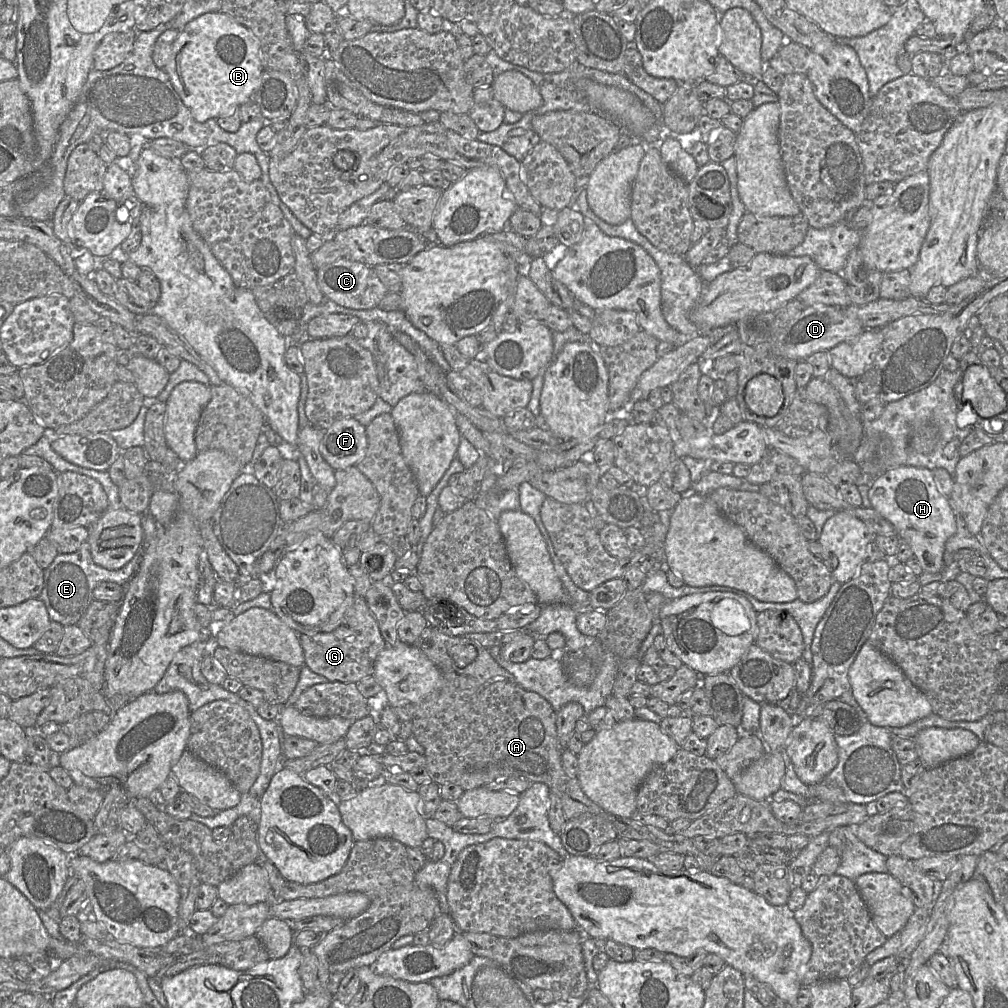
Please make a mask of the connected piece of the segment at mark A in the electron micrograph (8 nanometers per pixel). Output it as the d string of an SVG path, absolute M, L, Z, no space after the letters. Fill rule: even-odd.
M427 626L425 630L417 638L417 640L414 642L413 645L417 647L418 649L420 649L434 663L434 665L439 669L442 676L441 686L438 689L436 689L433 693L431 693L429 696L427 696L425 699L423 699L421 702L415 705L415 713L412 719L413 736L417 739L419 744L423 746L425 749L425 757L426 757L425 767L427 767L430 773L431 779L434 783L438 785L444 785L445 783L453 783L462 787L464 791L469 791L478 787L483 787L484 785L500 777L518 777L518 778L526 779L532 783L541 782L541 783L546 784L550 788L550 791L554 792L560 798L563 812L567 821L572 820L585 813L600 816L603 819L609 821L613 825L613 827L615 828L617 832L618 838L634 839L637 841L649 841L655 844L659 848L660 852L692 856L698 860L703 871L711 870L711 868L713 867L718 857L704 855L704 853L702 853L694 845L692 839L683 837L682 835L678 835L678 834L666 833L665 831L660 830L653 826L641 825L633 821L631 818L622 818L622 817L617 817L615 815L609 814L605 810L603 810L600 806L598 806L596 803L594 803L592 800L590 800L586 796L586 794L583 792L578 778L569 777L563 769L563 766L562 766L563 749L559 745L558 737L557 737L557 729L556 729L557 713L554 711L551 704L545 698L540 696L538 693L535 693L532 691L526 691L525 689L523 689L517 683L515 677L511 673L506 671L504 668L502 668L494 659L494 657L491 655L489 650L483 647L479 642L468 639L466 637L462 637L462 636L449 637L448 635L444 634L437 628ZM468 644L473 645L477 649L478 655L476 659L473 662L471 662L469 665L467 665L466 667L460 668L455 664L455 662L449 655L449 649L455 645L468 645Z

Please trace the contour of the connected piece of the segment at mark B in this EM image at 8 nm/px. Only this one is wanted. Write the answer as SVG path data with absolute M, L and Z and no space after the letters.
M207 12L188 22L175 39L171 56L163 69L197 122L229 116L242 104L253 99L264 71L258 38L249 28L223 12Z

